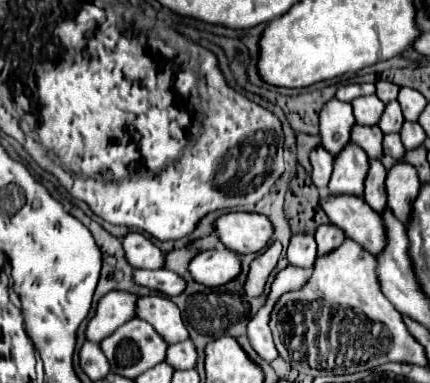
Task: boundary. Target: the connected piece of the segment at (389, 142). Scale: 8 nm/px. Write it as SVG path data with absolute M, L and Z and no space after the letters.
M387 134L383 140L383 150L387 156L393 156L395 160L405 160L407 154L407 148L403 148L399 134Z

